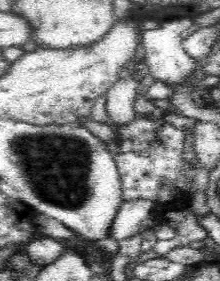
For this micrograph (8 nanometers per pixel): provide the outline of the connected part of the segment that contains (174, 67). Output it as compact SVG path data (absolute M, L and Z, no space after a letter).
M172 18L160 22L160 28L144 30L142 32L142 46L145 48L145 71L149 72L151 78L172 85L174 89L184 82L184 78L192 76L196 70L196 58L192 58L186 51L182 40L182 33L188 30L193 24L188 18Z

